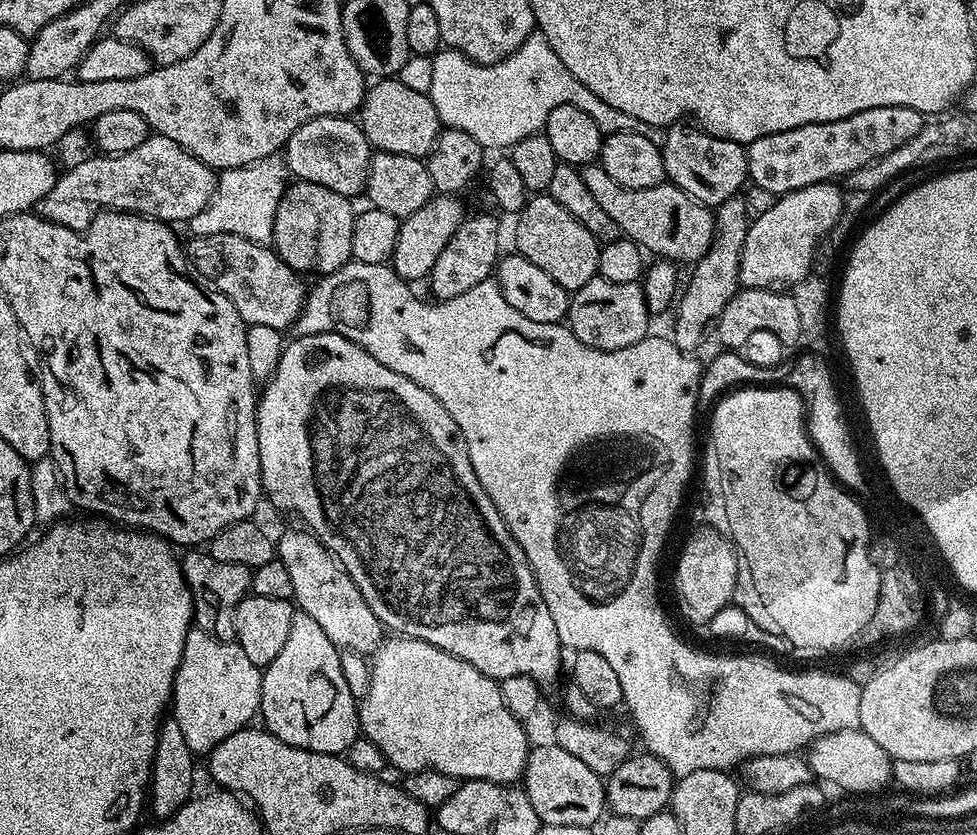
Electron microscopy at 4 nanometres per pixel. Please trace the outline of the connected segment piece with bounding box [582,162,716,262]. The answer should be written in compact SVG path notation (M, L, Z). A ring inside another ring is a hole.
M598 162L583 165L582 175L598 206L602 206L621 233L640 245L645 253L673 262L695 262L706 254L716 233L716 218L709 205L698 203L671 182L649 188L627 188L622 182L614 182Z

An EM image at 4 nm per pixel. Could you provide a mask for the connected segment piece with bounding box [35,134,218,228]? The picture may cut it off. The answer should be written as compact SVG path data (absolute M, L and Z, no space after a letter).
M149 135L142 146L134 146L134 150L126 150L126 154L105 156L94 154L86 162L78 166L61 171L54 182L54 190L46 194L36 204L35 211L52 224L61 224L67 228L76 228L76 200L80 204L100 204L101 209L117 212L135 212L141 216L151 216L154 220L190 222L194 214L198 214L212 200L216 192L218 176L213 168L206 166L194 154L190 154L178 142L170 142L165 136Z

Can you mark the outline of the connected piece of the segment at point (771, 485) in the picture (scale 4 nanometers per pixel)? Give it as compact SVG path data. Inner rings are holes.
M744 386L731 394L725 395L711 409L712 423L710 429L716 436L716 449L720 456L720 465L724 469L724 488L728 488L728 520L732 520L732 532L736 532L736 545L739 554L747 554L748 564L752 564L752 576L756 576L756 588L760 588L760 596L764 596L764 604L768 604L768 612L776 616L776 624L788 632L789 645L796 648L840 648L852 644L852 632L872 616L872 604L876 604L876 572L872 572L872 564L868 564L868 552L864 552L864 520L860 520L860 512L832 488L832 483L824 472L820 472L820 464L816 464L816 456L812 456L812 438L804 429L806 413L800 395L790 386Z

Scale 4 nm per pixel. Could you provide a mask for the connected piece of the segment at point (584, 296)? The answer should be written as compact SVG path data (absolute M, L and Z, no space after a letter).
M596 275L577 292L571 293L568 302L566 327L575 334L578 342L594 350L622 350L622 346L634 346L634 342L649 335L650 313L646 306L644 289L637 282L606 282Z

